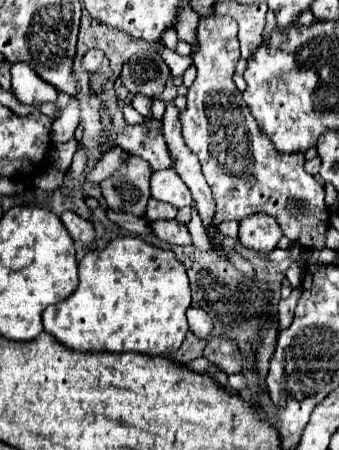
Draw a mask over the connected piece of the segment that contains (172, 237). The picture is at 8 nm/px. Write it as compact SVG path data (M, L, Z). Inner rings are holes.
M157 220L151 222L153 232L157 238L169 242L169 244L179 244L179 246L193 246L193 240L189 236L189 230L185 224L177 220Z

